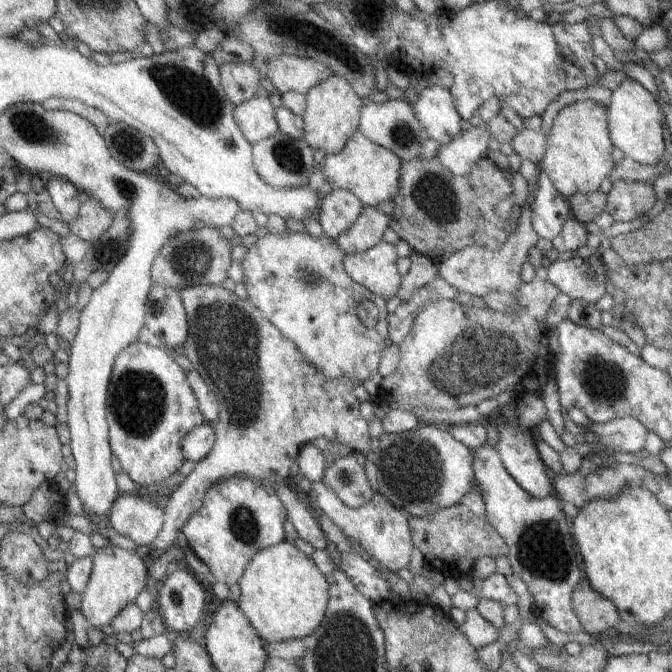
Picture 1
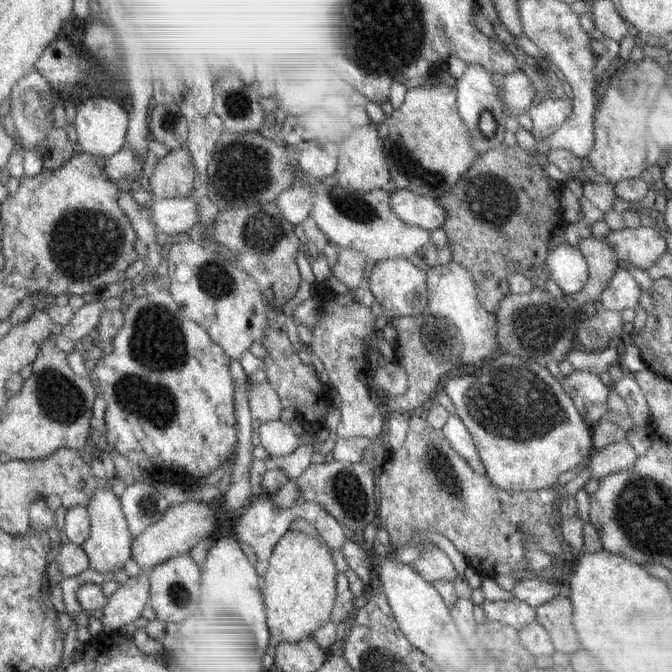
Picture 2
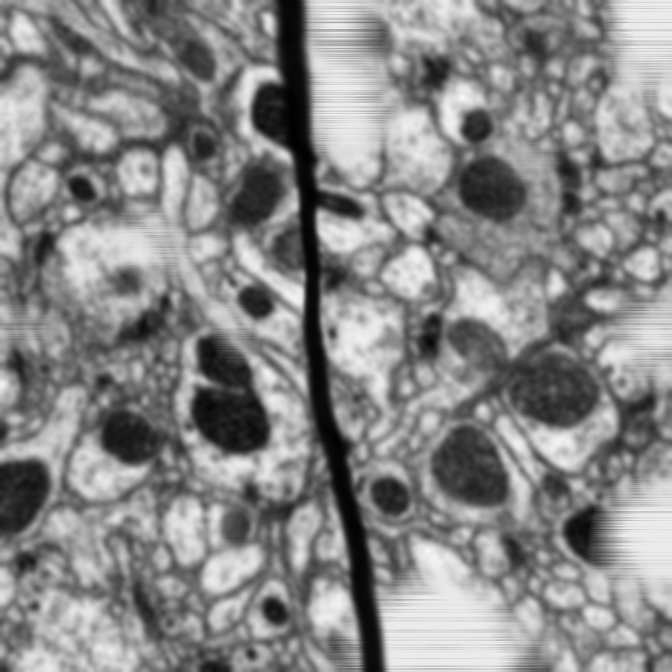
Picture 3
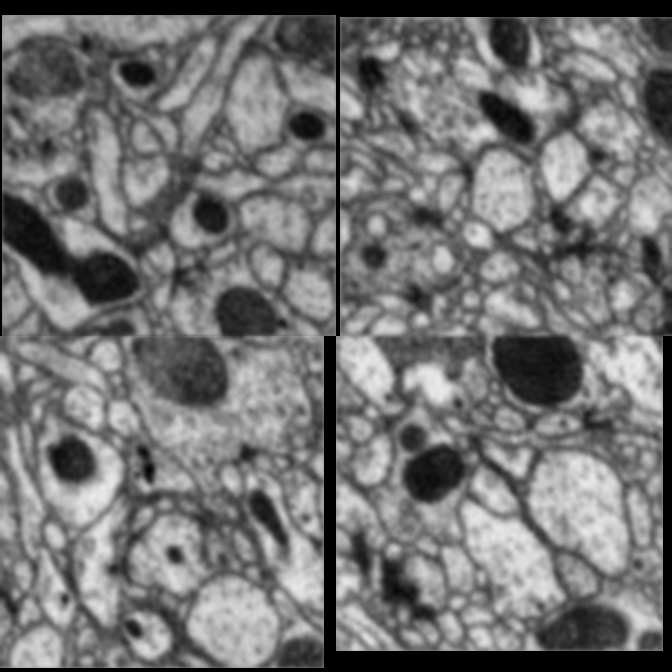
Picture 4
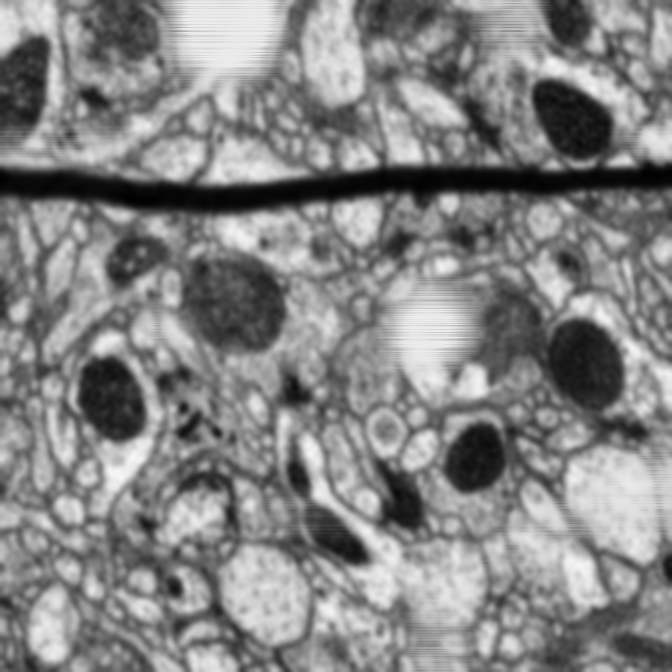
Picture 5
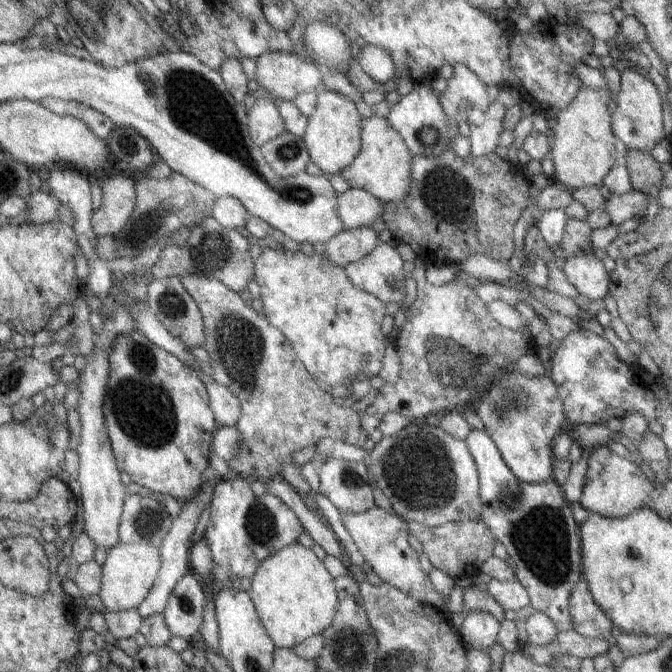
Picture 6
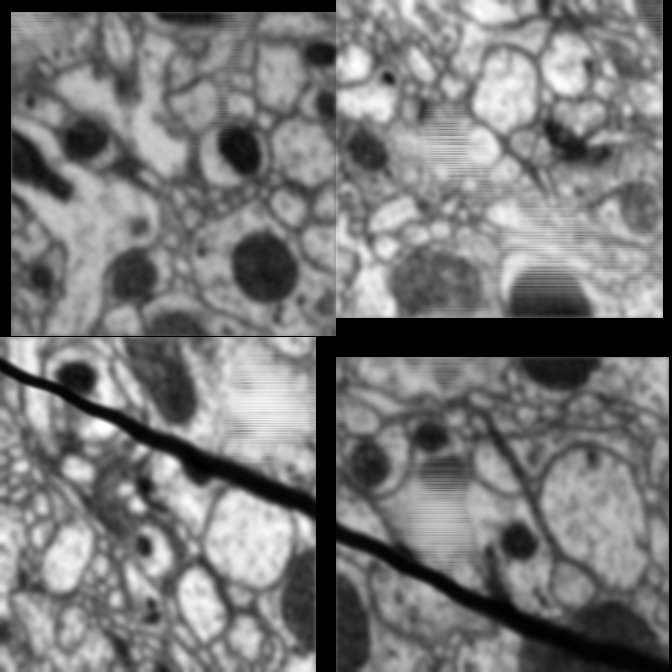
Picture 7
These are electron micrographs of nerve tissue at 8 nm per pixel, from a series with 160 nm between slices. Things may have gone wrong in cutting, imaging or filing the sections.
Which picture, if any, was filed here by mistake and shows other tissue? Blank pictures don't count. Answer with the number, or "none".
none

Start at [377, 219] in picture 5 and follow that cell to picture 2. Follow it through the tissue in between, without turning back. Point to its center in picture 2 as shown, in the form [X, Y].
[400, 290]

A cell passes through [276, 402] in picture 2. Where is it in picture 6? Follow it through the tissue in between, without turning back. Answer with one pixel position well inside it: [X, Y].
[228, 408]

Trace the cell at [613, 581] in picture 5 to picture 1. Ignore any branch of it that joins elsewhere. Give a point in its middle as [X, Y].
[597, 615]

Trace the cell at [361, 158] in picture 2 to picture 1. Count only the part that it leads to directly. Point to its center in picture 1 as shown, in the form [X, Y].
[333, 109]

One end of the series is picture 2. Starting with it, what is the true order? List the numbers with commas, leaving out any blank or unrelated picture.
2, 3, 6, 1, 7, 4, 5

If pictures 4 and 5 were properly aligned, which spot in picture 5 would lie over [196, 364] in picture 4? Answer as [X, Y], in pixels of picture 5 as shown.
[257, 304]

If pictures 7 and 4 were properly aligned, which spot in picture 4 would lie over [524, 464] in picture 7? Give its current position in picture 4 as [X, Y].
[513, 472]

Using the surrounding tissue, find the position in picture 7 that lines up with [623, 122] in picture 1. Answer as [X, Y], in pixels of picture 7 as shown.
[555, 50]

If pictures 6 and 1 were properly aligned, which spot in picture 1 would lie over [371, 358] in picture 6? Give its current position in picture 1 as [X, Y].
[371, 358]

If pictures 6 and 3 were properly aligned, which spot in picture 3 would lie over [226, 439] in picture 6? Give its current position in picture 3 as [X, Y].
[311, 438]

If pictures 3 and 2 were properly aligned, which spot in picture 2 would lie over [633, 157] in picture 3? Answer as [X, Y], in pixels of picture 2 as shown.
[616, 186]

